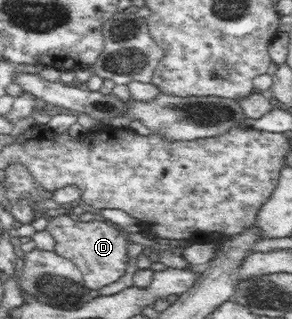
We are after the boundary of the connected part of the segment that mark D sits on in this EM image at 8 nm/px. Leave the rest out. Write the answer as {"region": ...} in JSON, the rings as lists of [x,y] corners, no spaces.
{"region":[[[51,213],[46,231],[55,241],[55,253],[74,264],[87,290],[99,290],[125,276],[129,266],[127,239],[101,217],[81,222],[70,213],[62,216]]]}

